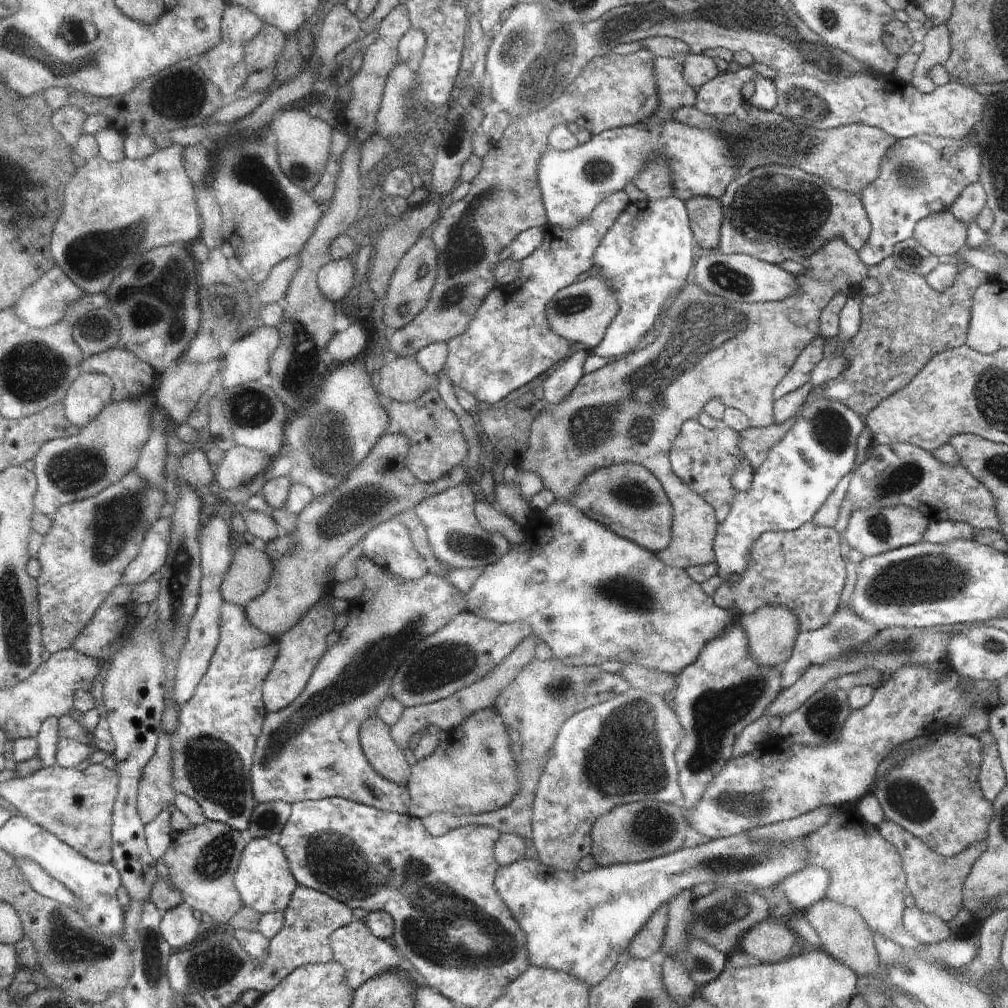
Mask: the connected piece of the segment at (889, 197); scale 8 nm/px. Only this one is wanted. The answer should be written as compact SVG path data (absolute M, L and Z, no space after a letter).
M973 130L966 138L940 138L918 135L894 142L880 162L880 174L860 197L871 225L865 246L858 250L858 258L866 267L880 264L893 254L898 242L913 236L919 221L930 214L949 211L954 200L966 186L980 181L982 146Z

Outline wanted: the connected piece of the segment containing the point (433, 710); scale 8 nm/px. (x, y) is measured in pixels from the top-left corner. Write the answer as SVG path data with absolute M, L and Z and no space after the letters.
M532 633L530 637L524 638L524 640L516 646L516 649L502 660L501 665L490 670L490 673L486 674L486 677L478 678L478 681L474 682L474 685L466 686L463 690L458 690L458 693L452 694L449 698L428 704L405 707L402 718L391 728L393 741L397 743L398 747L406 749L410 737L415 733L420 733L422 730L427 729L430 725L438 726L442 731L452 733L456 728L460 727L460 724L464 722L468 716L472 716L474 712L486 710L486 708L493 708L496 704L498 694L508 686L509 682L512 682L512 680L522 672L522 668L524 668L526 664L529 664L535 659L535 647L540 641L541 638L534 633Z

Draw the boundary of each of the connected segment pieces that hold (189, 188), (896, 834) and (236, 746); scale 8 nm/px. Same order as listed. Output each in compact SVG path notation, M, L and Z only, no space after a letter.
M173 144L144 160L124 158L119 162L107 162L96 156L76 170L77 173L66 186L64 210L54 226L50 250L56 265L87 294L98 294L109 289L112 280L126 266L150 250L190 244L200 239L201 216L196 191L185 170L185 146Z
M882 820L878 824L877 830L900 854L908 894L914 898L915 907L918 910L924 910L928 914L934 914L934 916L942 918L946 923L953 920L964 906L964 900L962 900L964 882L966 882L974 862L977 862L978 858L986 851L987 842L972 844L963 853L952 857L944 857L934 852L934 850L930 850L926 846L926 842L910 835L904 831L902 826L898 826L890 820Z
M224 602L220 608L220 635L216 651L210 658L204 677L196 686L194 696L177 713L176 728L169 733L172 788L192 798L201 807L205 819L228 824L243 835L249 829L257 805L250 778L261 726L268 714L263 702L264 686L280 652L278 640L254 627L248 621L244 608Z

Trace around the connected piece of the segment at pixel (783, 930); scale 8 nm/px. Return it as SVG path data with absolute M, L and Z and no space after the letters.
M764 920L746 932L742 940L742 950L762 962L786 960L794 946L794 934L789 926Z

